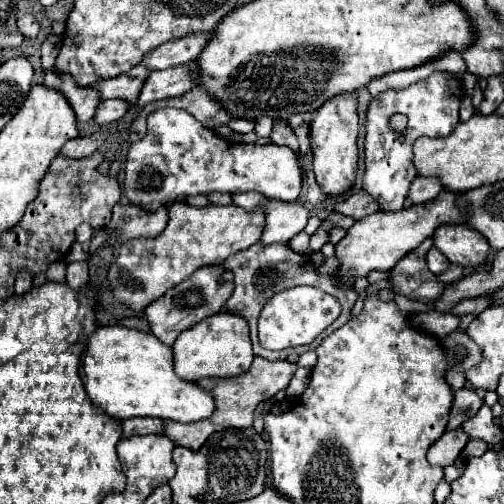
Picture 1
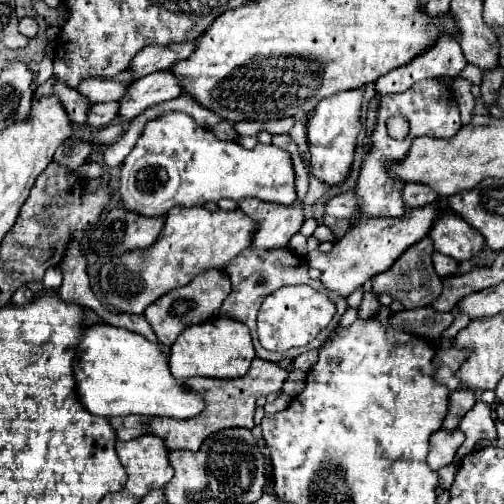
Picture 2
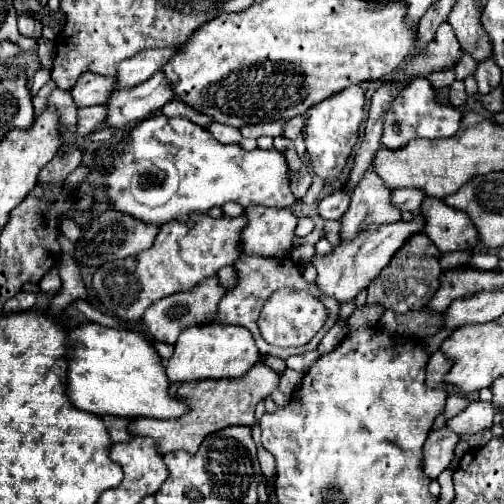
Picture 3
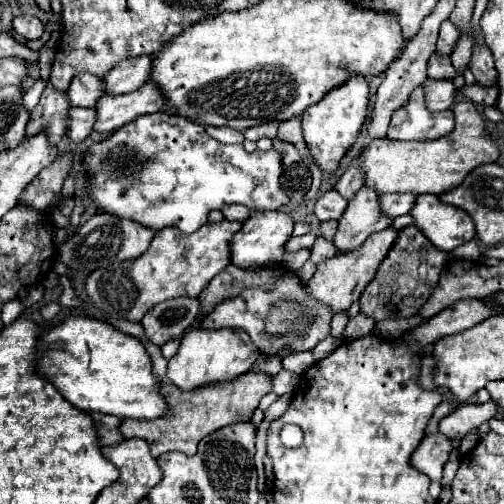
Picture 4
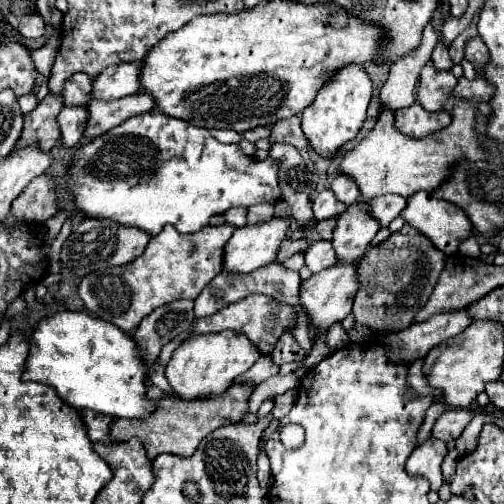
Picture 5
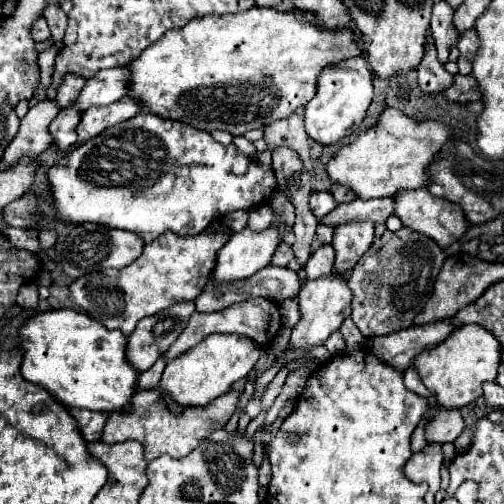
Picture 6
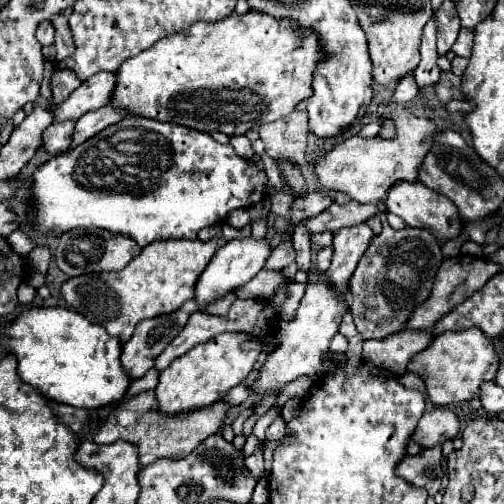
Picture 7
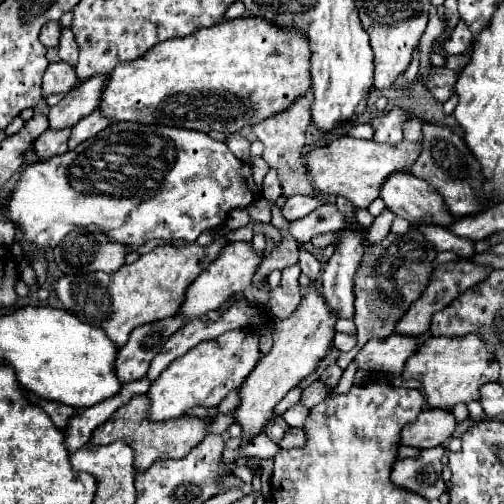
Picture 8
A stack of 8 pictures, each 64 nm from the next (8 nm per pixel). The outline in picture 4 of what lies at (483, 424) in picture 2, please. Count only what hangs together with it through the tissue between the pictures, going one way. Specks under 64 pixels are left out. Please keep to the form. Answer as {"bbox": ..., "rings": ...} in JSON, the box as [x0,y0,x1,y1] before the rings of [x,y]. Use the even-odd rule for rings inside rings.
{"bbox":[438,402,498,440],"rings":[[[492,402],[486,404],[460,404],[452,414],[444,416],[438,424],[438,432],[450,440],[460,440],[466,432],[480,426],[482,422],[494,418],[498,406]]]}

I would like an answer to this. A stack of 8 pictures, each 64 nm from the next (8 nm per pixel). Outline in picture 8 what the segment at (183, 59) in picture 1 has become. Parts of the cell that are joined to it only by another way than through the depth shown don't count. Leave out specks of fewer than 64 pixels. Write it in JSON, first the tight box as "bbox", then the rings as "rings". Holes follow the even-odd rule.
{"bbox":[48,76,106,130],"rings":[[[92,76],[72,92],[68,92],[56,106],[50,108],[50,114],[48,114],[50,128],[52,130],[72,128],[80,118],[92,114],[98,108],[104,82],[106,82],[106,76]]]}

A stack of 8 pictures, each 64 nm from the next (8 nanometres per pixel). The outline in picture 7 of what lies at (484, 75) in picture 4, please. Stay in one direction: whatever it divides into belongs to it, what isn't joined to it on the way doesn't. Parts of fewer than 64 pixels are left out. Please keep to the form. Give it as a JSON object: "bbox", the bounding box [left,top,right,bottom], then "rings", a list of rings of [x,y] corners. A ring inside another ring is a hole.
{"bbox":[452,28,474,56],"rings":[[[460,28],[460,34],[458,34],[458,40],[456,40],[456,44],[452,46],[452,52],[456,54],[456,56],[470,56],[470,52],[472,52],[472,46],[474,46],[474,32],[472,30],[468,30],[468,28]]]}

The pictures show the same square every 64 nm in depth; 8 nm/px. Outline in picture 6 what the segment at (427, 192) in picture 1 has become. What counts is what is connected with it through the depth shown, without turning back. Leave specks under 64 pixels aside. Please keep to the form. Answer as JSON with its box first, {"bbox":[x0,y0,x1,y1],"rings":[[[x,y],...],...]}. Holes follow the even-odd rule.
{"bbox":[320,198,392,226],"rings":[[[376,198],[376,200],[352,200],[348,204],[338,204],[328,216],[322,216],[320,222],[328,226],[348,224],[348,222],[386,222],[392,214],[392,198]]]}

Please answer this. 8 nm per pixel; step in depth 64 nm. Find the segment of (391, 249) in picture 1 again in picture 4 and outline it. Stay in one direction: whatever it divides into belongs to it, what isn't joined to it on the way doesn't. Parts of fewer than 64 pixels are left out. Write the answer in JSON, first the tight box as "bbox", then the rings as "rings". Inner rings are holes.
{"bbox":[306,228,396,314],"rings":[[[386,228],[382,232],[372,234],[358,250],[348,252],[348,254],[336,254],[336,258],[322,262],[316,274],[312,276],[312,280],[306,284],[308,294],[320,304],[326,304],[332,314],[346,312],[352,306],[352,302],[360,298],[364,284],[368,284],[368,280],[372,278],[372,272],[376,272],[376,264],[380,264],[380,260],[384,258],[384,252],[388,252],[394,238],[396,238],[396,230]]]}

